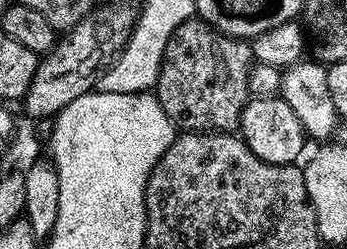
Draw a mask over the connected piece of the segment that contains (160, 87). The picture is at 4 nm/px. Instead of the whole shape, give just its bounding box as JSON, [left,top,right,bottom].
[155,16,251,132]

